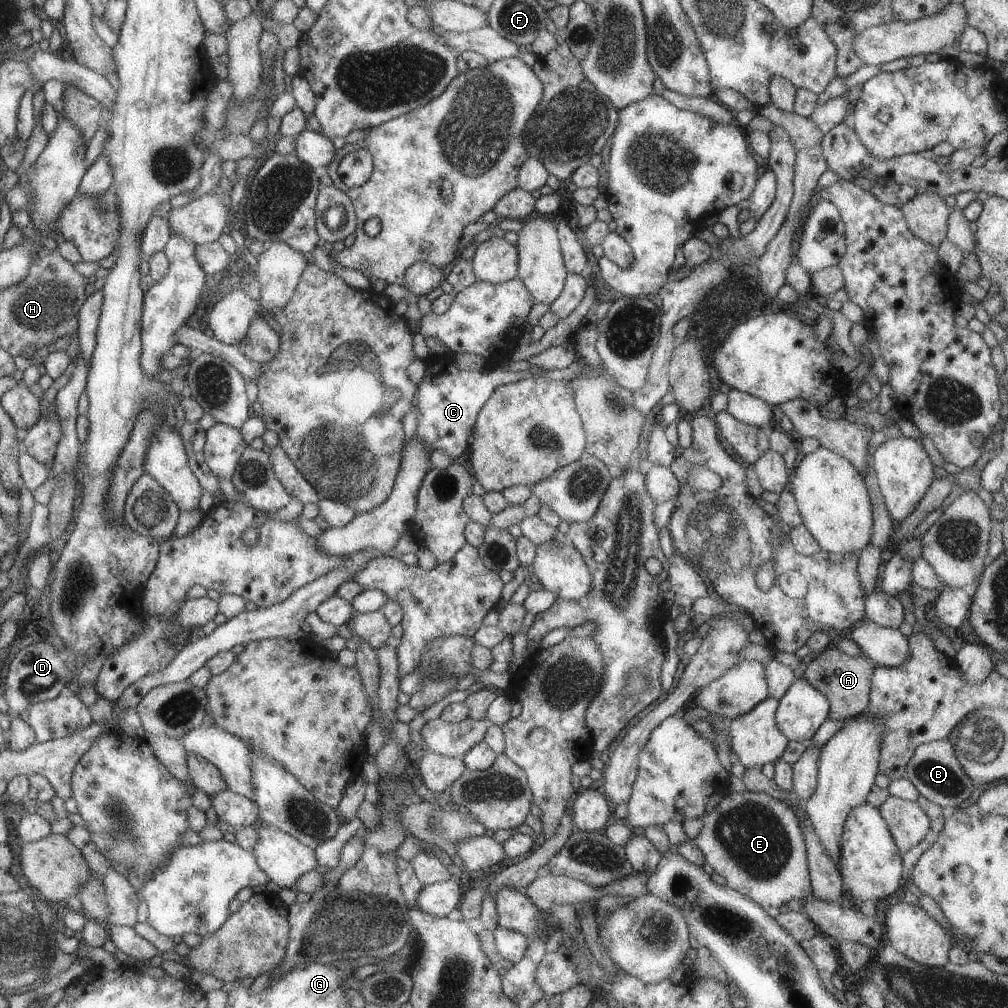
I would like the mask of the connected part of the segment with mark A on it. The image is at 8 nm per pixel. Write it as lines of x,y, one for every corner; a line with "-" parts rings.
827,646
825,650
818,652
806,661
806,668
803,670
802,676
815,690
821,692
828,700
828,719
831,720
831,722
841,722
843,719
857,716
857,714
861,715
861,712
864,712
868,707
871,674
875,664
873,664
873,662
867,663
867,659
869,658
863,654
857,658
857,656
849,656
841,652
838,648
835,648
835,646

